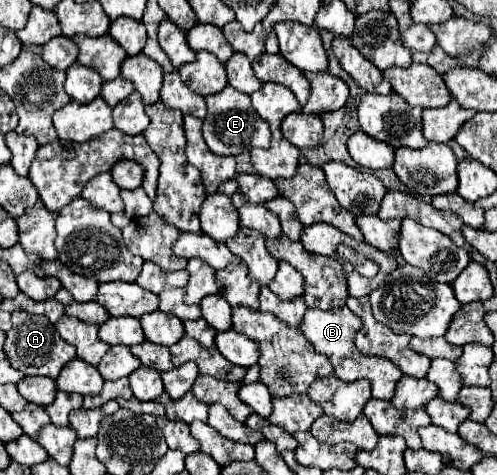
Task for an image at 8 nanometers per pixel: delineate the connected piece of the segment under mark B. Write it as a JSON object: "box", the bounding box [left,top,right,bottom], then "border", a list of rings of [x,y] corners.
{"box":[301,307,401,401],"border":[[[341,307],[341,309],[331,309],[331,311],[321,311],[321,309],[307,309],[303,323],[301,323],[301,331],[305,333],[305,337],[313,343],[315,351],[319,351],[321,355],[327,355],[327,359],[333,363],[333,371],[339,379],[343,381],[357,381],[357,379],[369,379],[371,387],[373,387],[373,397],[375,399],[385,399],[389,401],[395,393],[395,385],[401,379],[401,371],[395,363],[391,363],[389,359],[379,359],[379,357],[365,357],[357,351],[355,347],[355,333],[359,331],[359,327],[363,327],[363,321],[349,309],[349,307]]]}

